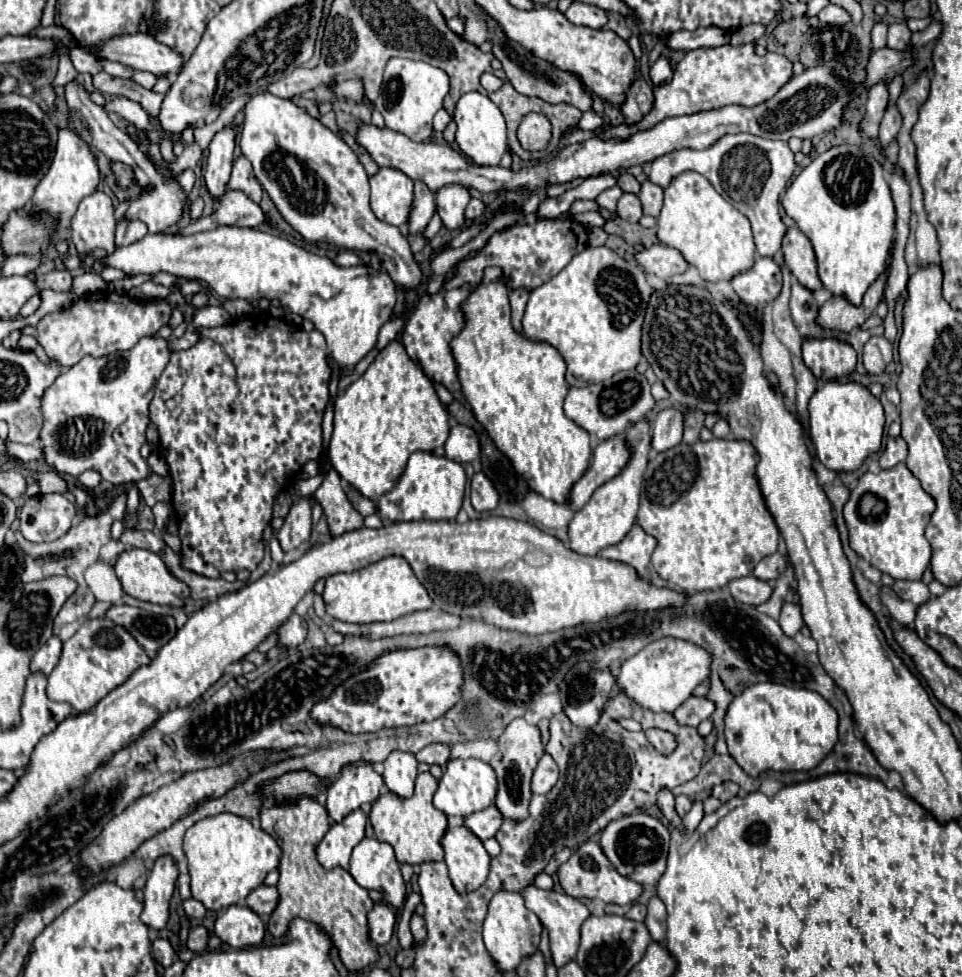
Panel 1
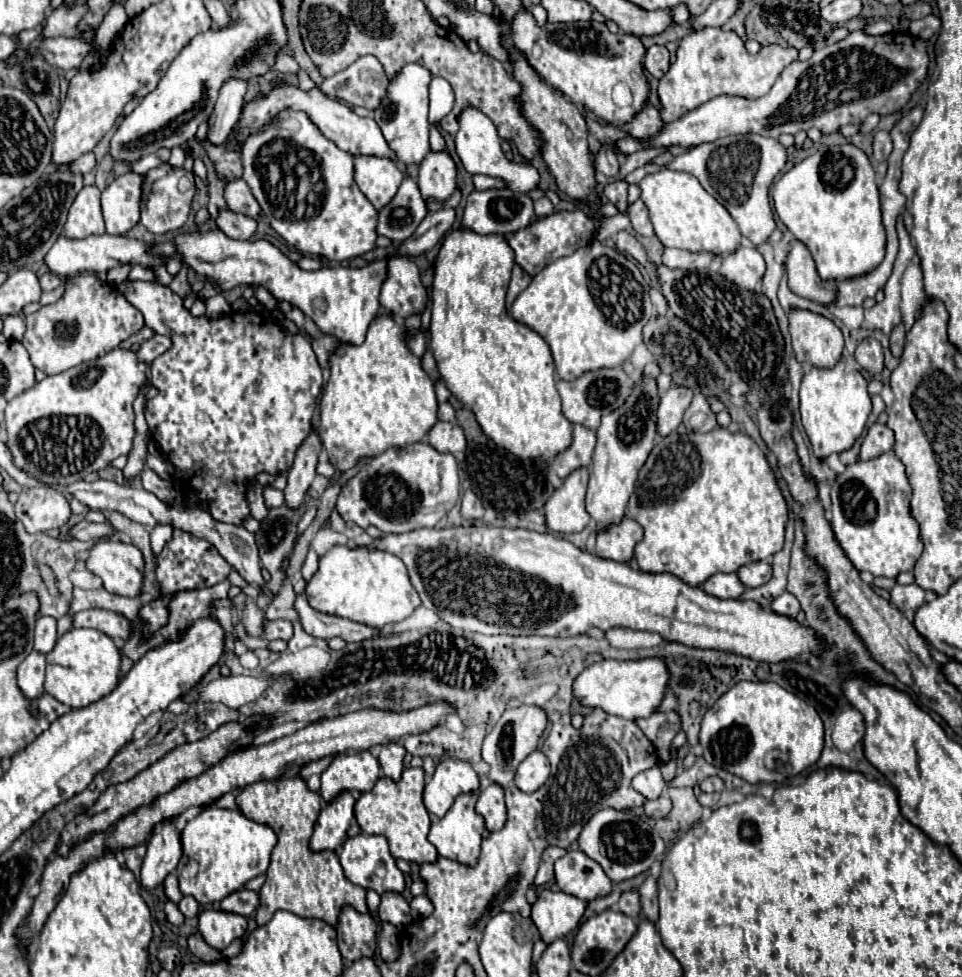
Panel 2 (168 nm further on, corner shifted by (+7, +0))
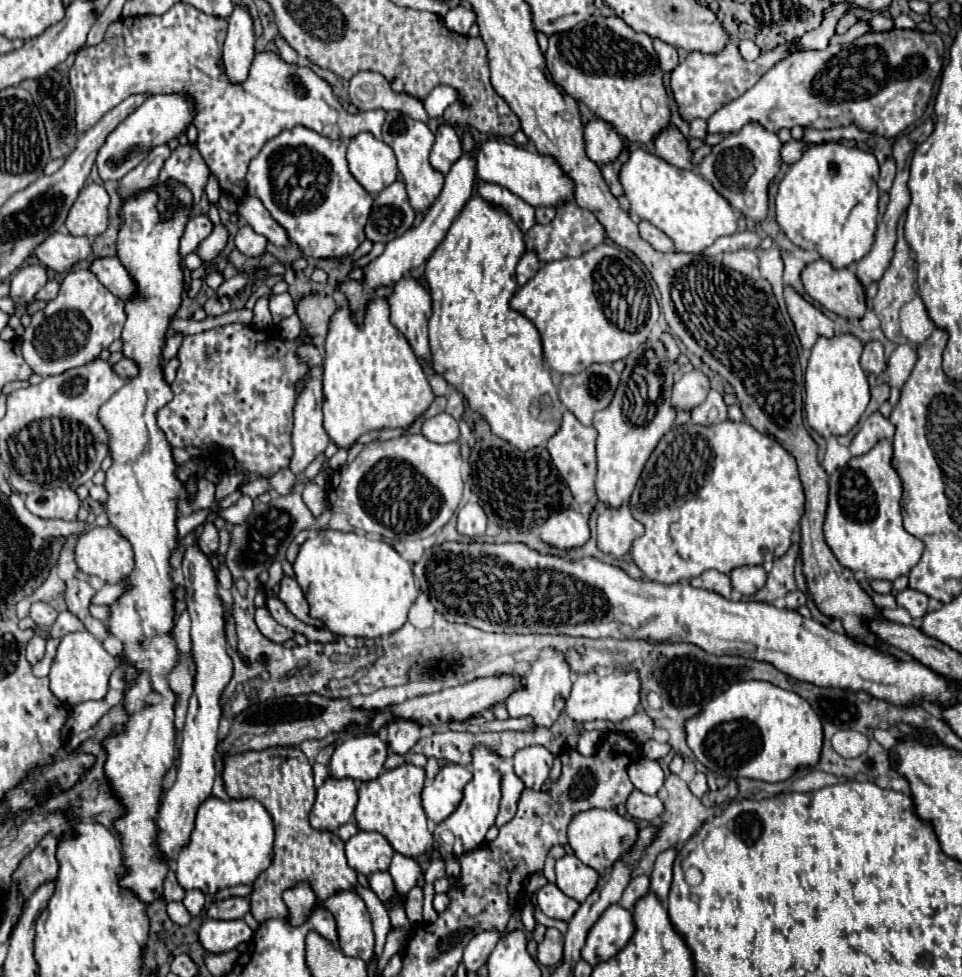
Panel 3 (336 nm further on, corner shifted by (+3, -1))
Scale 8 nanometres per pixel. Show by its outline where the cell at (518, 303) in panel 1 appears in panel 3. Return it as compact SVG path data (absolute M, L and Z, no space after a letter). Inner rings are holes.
M524 253L518 267L516 267L516 279L518 285L526 285L530 281L530 277L534 277L534 273L538 273L540 269L540 261L534 257L534 253Z

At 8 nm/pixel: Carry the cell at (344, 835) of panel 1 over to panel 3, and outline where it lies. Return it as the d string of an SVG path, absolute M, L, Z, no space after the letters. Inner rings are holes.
M332 779L316 793L316 803L310 813L310 825L318 831L334 831L348 823L354 815L354 807L358 803L356 785L352 779Z

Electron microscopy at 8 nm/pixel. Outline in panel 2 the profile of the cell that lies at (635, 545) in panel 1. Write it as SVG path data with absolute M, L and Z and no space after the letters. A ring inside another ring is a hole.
M624 516L622 522L610 524L610 528L604 528L594 534L596 538L596 552L602 558L616 560L616 562L628 562L634 556L634 546L642 540L644 530L638 522Z

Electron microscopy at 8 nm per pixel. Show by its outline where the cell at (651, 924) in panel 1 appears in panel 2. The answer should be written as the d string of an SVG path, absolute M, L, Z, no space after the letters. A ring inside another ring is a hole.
M648 876L640 886L640 898L642 898L642 916L652 922L658 922L658 882L654 876Z

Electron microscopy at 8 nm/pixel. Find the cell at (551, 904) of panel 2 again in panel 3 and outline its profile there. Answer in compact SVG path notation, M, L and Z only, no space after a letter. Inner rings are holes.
M548 883L536 893L536 903L540 905L546 917L560 919L560 921L570 921L580 907L576 899L564 895L554 883Z

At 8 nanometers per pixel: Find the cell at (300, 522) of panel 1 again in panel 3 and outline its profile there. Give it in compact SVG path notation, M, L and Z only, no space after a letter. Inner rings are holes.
M302 337L304 345L300 347L300 357L310 365L310 373L306 379L298 383L298 401L294 407L294 431L292 431L292 447L294 455L290 461L290 471L300 475L306 471L306 467L326 451L330 439L326 437L326 431L322 427L322 369L320 369L320 351L310 343L310 339Z

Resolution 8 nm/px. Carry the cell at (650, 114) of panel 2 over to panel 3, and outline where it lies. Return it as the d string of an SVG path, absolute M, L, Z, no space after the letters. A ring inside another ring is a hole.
M672 125L662 129L656 139L654 139L654 153L664 159L670 165L682 167L682 169L692 169L690 157L692 153L688 151L688 141L686 137Z

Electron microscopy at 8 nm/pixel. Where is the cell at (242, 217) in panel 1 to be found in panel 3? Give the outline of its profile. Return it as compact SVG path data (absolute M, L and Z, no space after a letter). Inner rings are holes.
M244 225L234 235L234 243L236 243L238 251L242 251L248 257L254 257L254 255L262 255L266 251L268 241L266 241L266 237L254 233L254 229L250 225Z

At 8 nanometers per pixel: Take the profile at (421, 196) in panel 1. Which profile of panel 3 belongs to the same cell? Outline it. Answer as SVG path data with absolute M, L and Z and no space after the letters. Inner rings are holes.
M398 179L374 199L372 213L364 229L366 237L374 243L388 243L404 235L414 225L414 217L416 211L408 201L406 185L402 179Z

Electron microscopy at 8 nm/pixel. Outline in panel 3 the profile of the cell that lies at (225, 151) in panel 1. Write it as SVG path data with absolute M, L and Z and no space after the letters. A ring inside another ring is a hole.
M248 7L234 9L228 19L228 37L224 41L224 67L230 83L242 83L248 77L254 59L254 23Z

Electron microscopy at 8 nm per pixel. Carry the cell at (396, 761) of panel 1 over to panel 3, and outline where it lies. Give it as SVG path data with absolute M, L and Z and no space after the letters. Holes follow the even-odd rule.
M394 721L386 727L388 749L396 755L406 755L420 739L420 725L412 721Z

